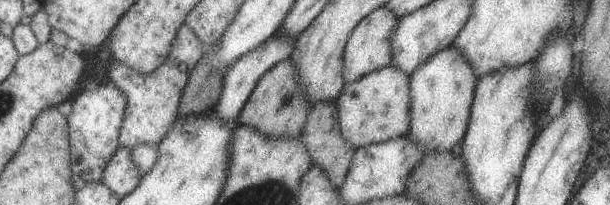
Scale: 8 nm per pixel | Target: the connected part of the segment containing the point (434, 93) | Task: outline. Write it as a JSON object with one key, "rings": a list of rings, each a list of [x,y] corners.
{"rings":[[[447,46],[437,50],[409,75],[410,124],[408,138],[424,147],[424,153],[450,151],[452,145],[462,139],[467,129],[470,107],[476,88],[475,72],[467,58]]]}

